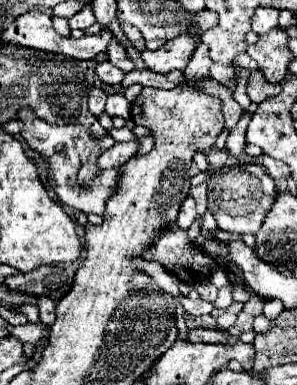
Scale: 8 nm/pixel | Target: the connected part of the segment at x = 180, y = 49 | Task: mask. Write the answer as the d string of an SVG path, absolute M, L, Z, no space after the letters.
M181 34L179 38L173 38L169 42L165 42L159 50L151 52L151 50L143 50L141 58L147 64L147 68L151 72L157 74L169 74L171 70L177 68L185 68L193 50L195 50L197 42L189 36L189 34Z

